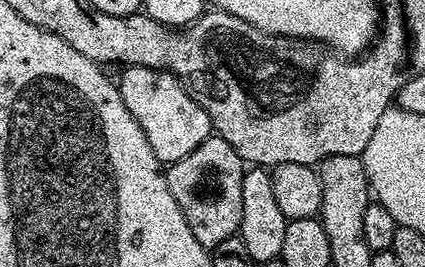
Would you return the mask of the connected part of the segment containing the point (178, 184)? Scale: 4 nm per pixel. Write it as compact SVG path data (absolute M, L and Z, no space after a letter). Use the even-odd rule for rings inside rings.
M211 133L188 153L188 157L180 157L180 161L169 164L164 174L172 197L176 197L176 205L180 205L180 213L184 213L184 221L188 221L188 229L192 229L192 237L196 237L200 245L213 249L220 241L228 241L228 237L238 234L244 213L241 191L246 171L241 157L228 141Z

